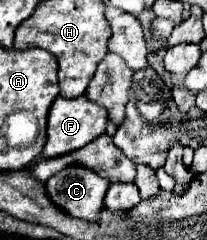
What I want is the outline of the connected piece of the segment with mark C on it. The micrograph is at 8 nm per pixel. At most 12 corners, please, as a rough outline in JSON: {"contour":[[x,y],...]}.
{"contour":[[66,168],[46,196],[72,218],[98,222],[108,180]]}

